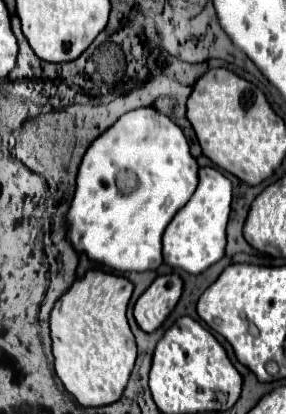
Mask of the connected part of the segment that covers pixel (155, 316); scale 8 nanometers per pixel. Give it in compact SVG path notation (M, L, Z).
M177 274L157 276L153 284L135 302L135 320L141 330L155 332L175 308L183 292L183 280Z

